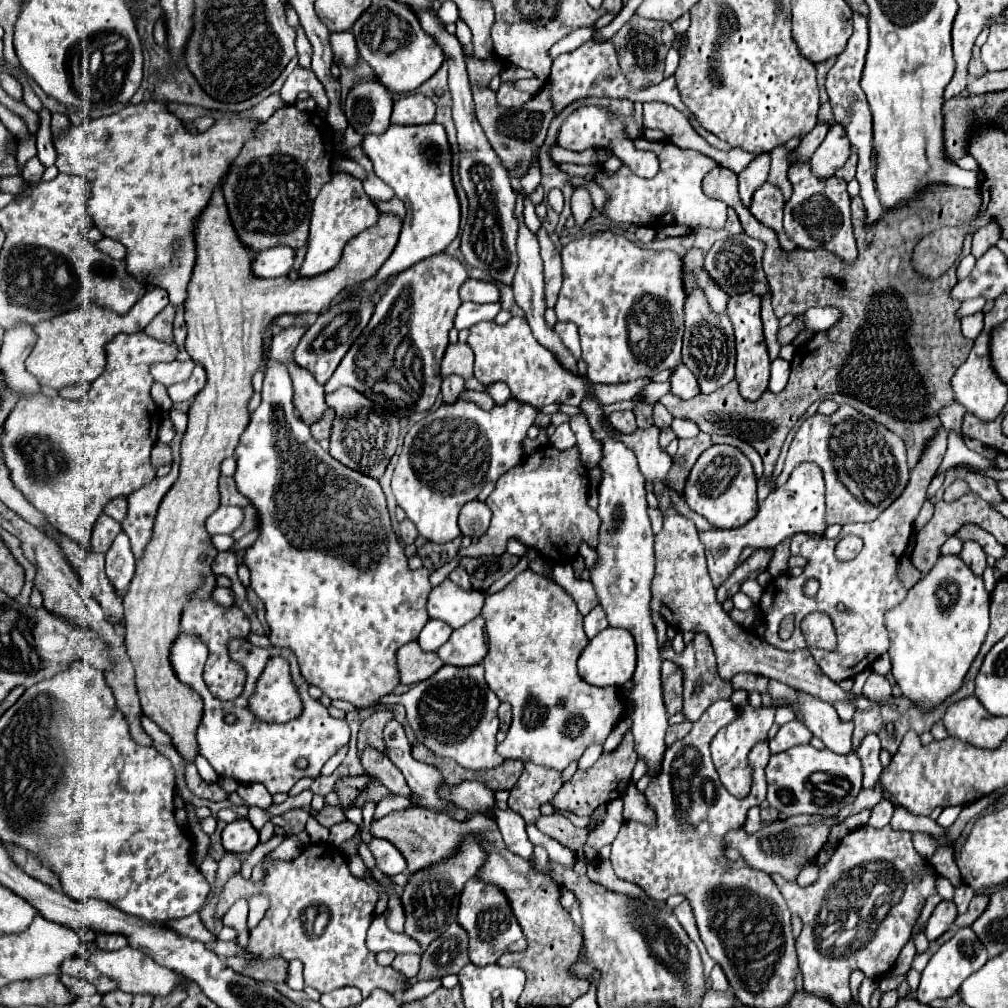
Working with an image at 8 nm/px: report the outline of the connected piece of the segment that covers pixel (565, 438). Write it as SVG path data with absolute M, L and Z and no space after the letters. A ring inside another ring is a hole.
M566 422L566 424L560 424L560 426L554 430L554 434L550 436L550 444L556 446L556 448L560 448L560 450L572 448L574 442L576 442L576 438L574 438L568 422Z

